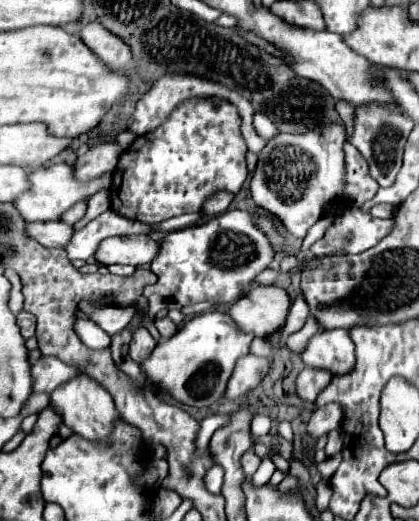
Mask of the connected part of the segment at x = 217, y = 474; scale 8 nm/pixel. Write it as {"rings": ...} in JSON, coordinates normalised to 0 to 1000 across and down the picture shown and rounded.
{"rings":[[[506,894],[506,898],[487,910],[487,917],[482,917],[482,925],[487,925],[492,940],[496,940],[496,944],[506,944],[506,948],[525,948],[530,914],[535,914],[535,902],[525,902],[525,894]]]}

